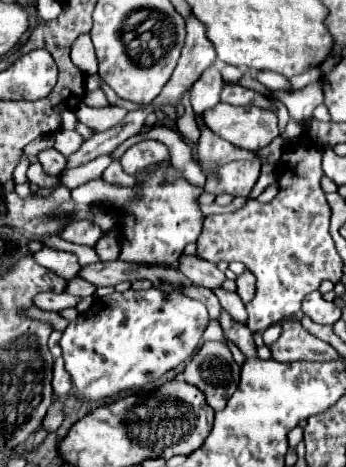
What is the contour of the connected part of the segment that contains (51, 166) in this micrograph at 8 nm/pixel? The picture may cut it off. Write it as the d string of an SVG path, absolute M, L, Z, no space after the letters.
M47 148L43 150L39 156L39 162L43 164L43 170L51 176L59 176L63 170L65 170L65 164L67 164L67 158L61 156L61 152L57 152L55 148Z

